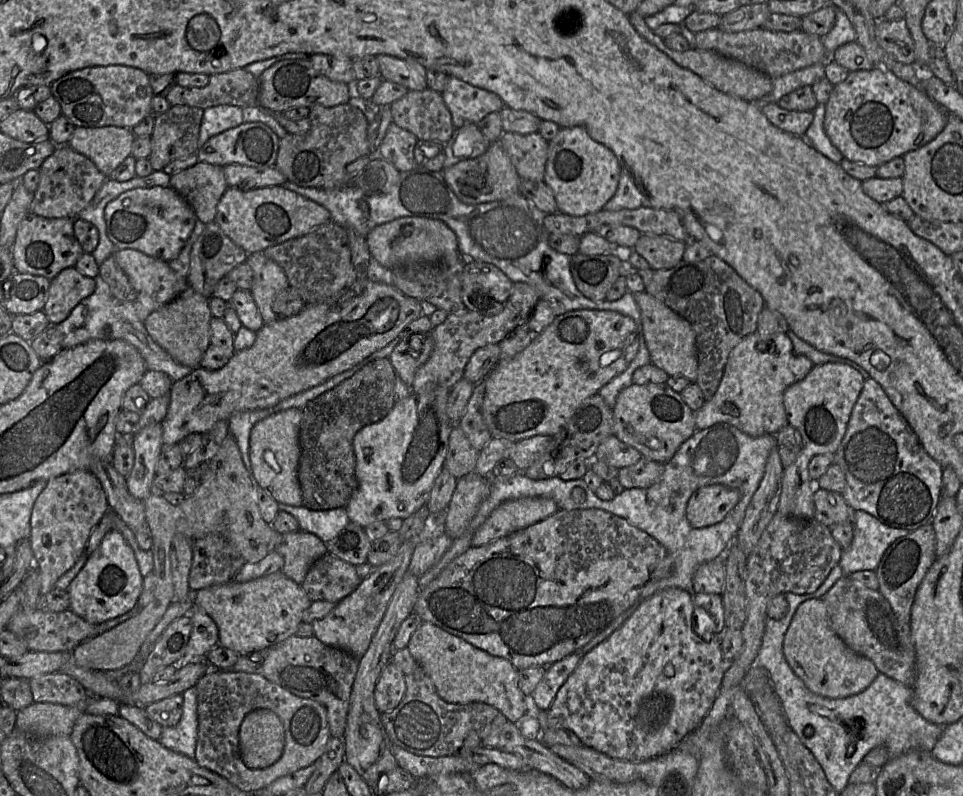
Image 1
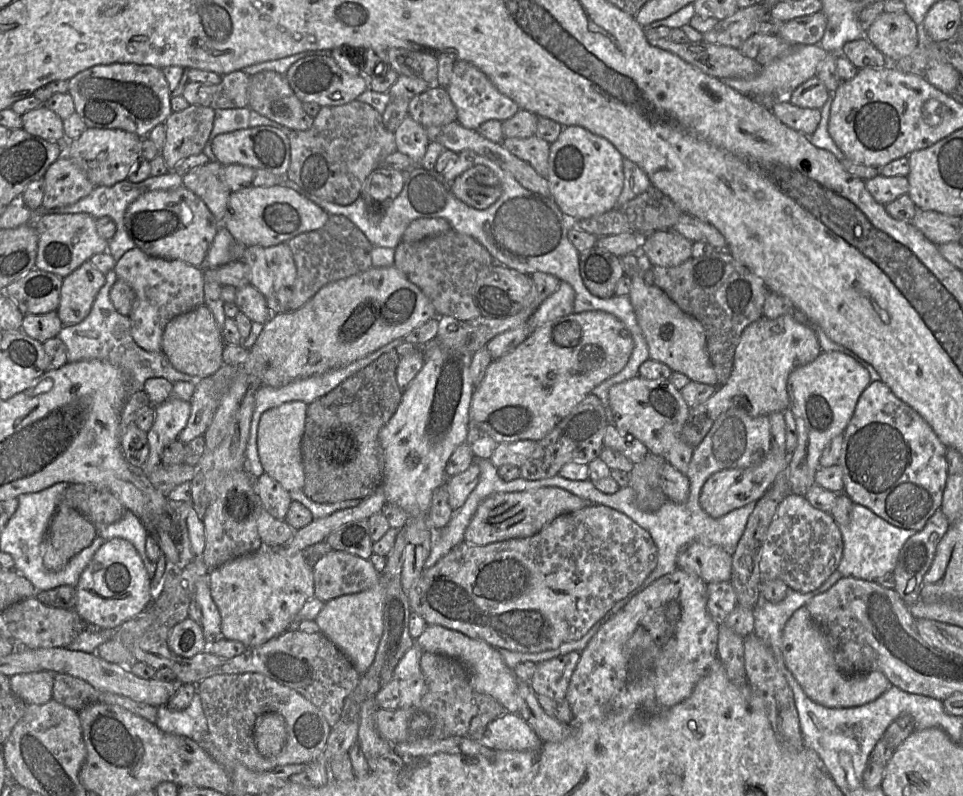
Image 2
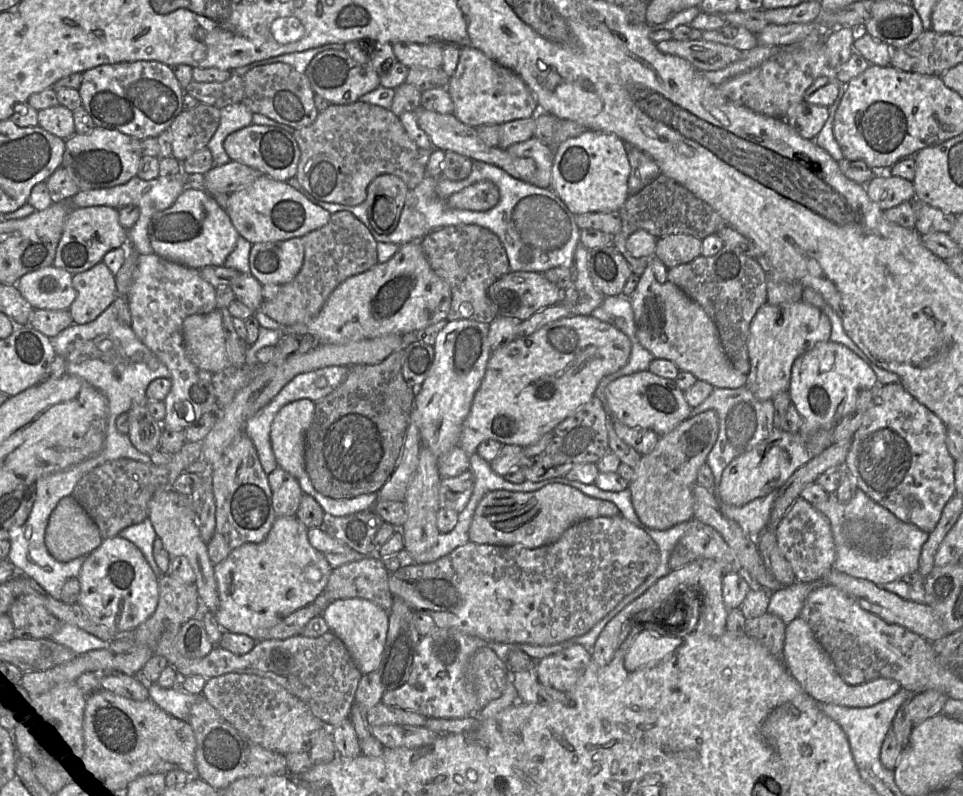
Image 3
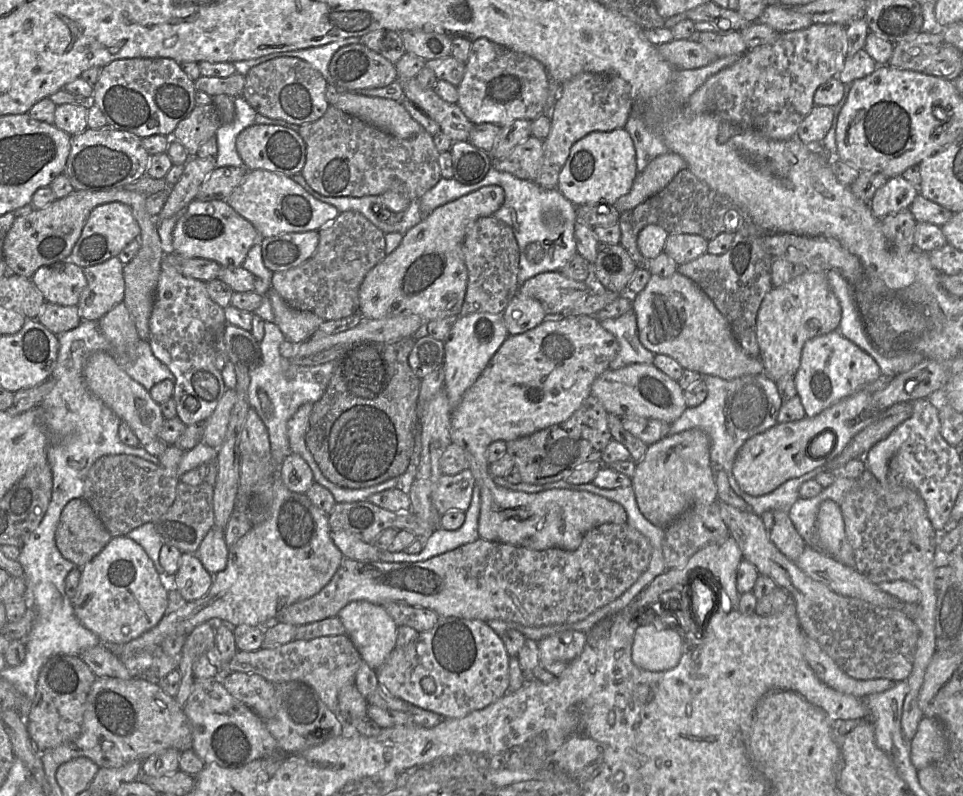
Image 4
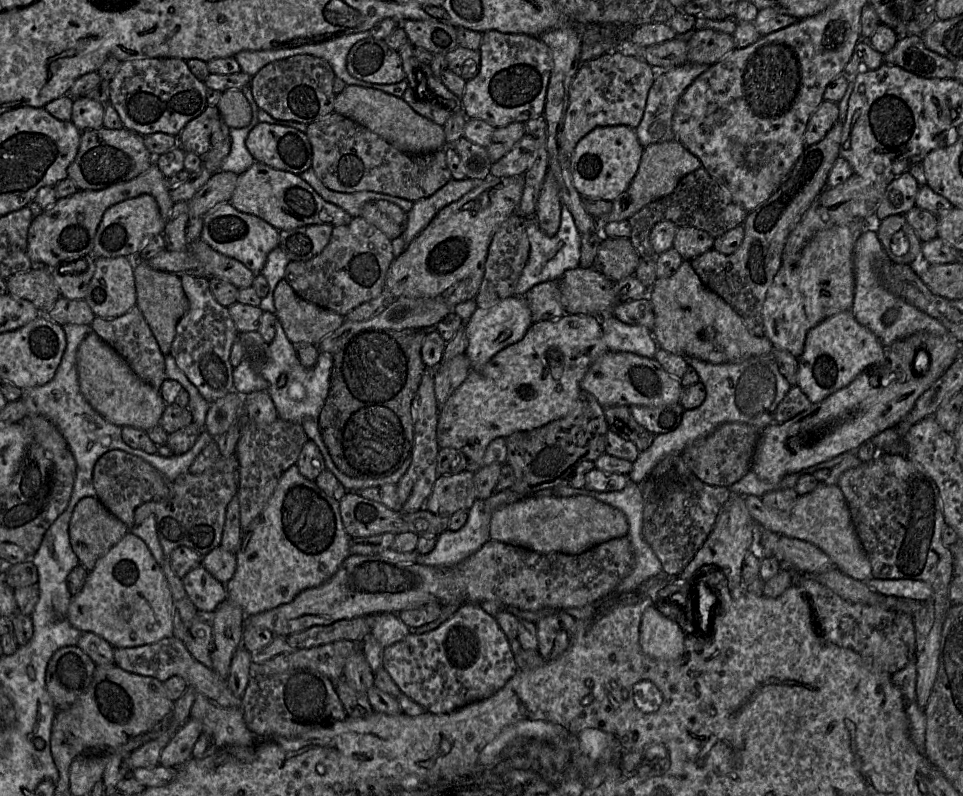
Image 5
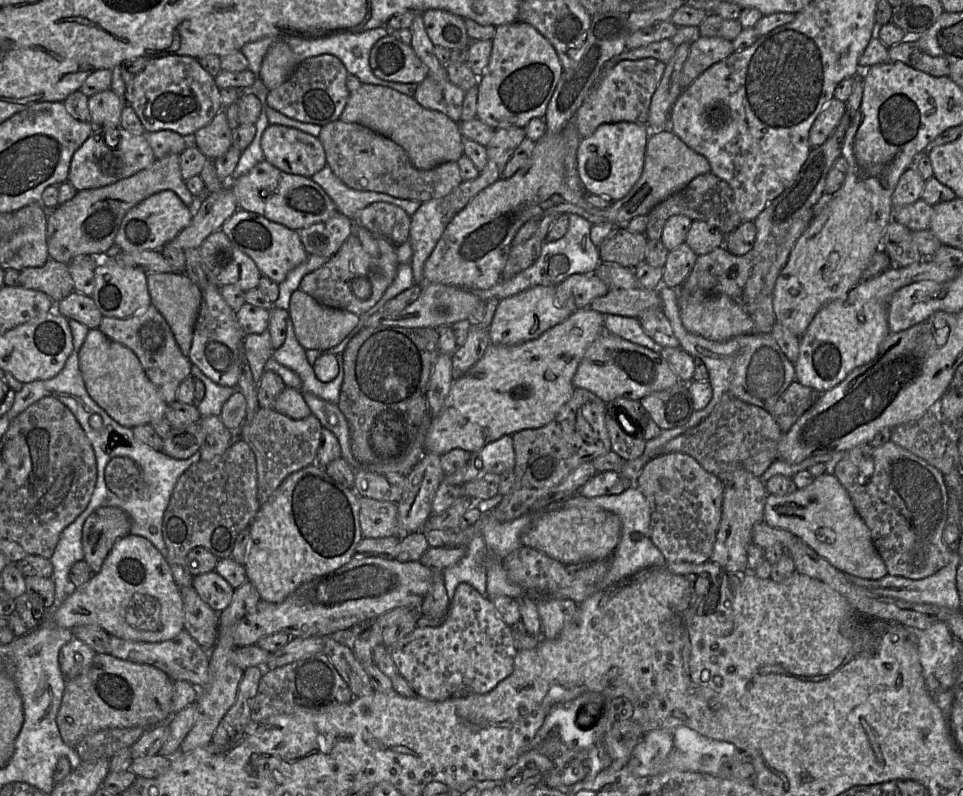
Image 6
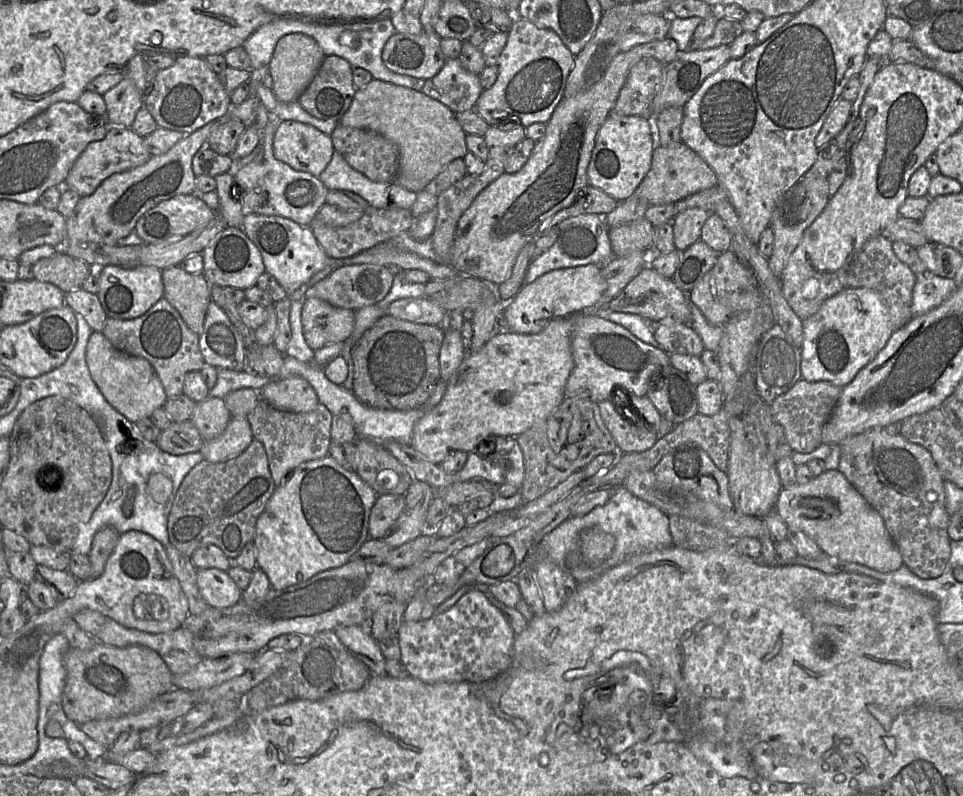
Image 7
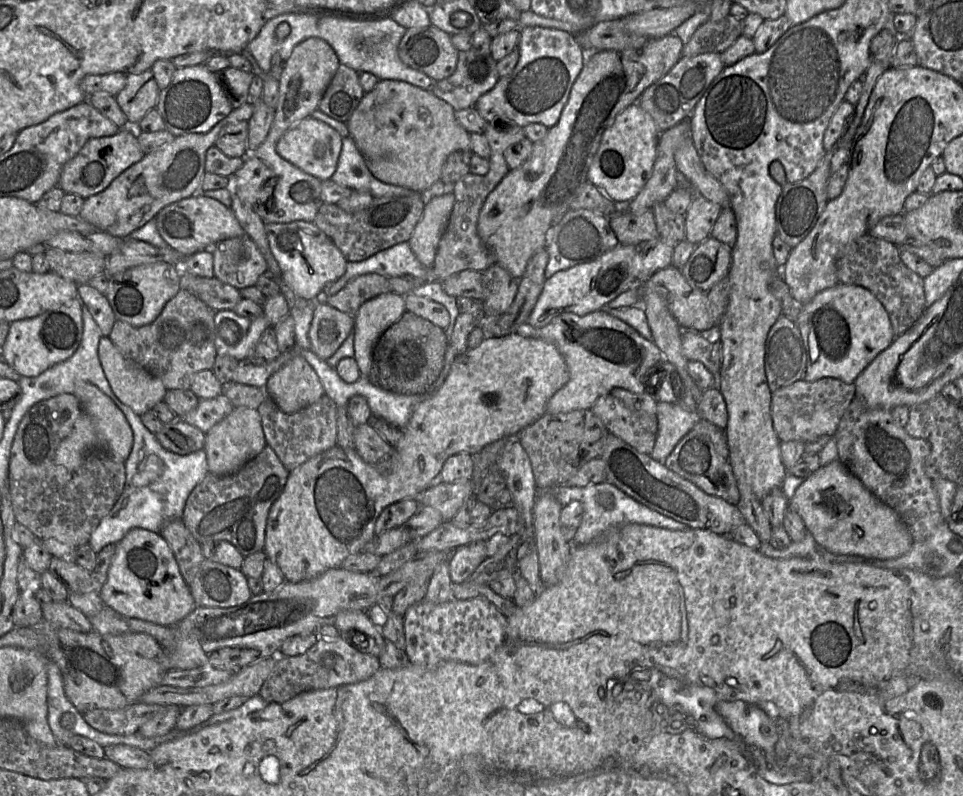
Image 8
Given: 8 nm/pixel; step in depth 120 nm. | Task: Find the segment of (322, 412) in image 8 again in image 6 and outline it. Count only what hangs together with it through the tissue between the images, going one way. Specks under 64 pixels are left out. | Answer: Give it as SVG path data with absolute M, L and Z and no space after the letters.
M259 407L252 419L243 423L239 437L252 449L257 465L257 498L263 505L291 473L314 464L323 426L316 416L295 420L275 409Z

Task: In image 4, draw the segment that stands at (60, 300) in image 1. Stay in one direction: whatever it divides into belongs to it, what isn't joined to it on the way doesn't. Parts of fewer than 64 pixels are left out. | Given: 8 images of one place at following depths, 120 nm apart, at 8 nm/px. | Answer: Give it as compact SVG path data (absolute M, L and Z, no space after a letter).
M118 257L83 268L86 286L83 289L78 306L82 320L98 321L124 299L124 264Z

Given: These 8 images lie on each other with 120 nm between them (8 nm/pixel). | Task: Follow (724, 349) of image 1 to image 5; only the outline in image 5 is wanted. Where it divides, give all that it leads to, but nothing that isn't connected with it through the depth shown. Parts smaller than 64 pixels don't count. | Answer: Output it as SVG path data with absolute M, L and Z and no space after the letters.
M844 120L836 121L822 140L806 146L777 191L757 208L748 212L743 223L743 241L734 253L725 255L711 249L691 260L691 265L702 283L722 297L742 318L747 329L756 336L764 335L762 307L768 288L781 266L786 239L826 188L829 173L840 157L844 124Z

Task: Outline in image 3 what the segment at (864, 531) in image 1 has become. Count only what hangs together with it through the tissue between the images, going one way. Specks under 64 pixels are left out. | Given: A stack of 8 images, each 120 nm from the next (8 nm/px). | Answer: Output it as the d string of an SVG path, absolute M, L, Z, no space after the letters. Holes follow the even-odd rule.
M857 489L853 498L846 503L841 503L836 493L830 493L826 501L812 505L828 518L831 526L836 548L833 569L879 586L901 580L917 572L921 550L929 534L913 524L902 522L862 490ZM853 522L861 522L876 531L883 532L886 542L884 550L871 552L856 546L847 534L848 523Z

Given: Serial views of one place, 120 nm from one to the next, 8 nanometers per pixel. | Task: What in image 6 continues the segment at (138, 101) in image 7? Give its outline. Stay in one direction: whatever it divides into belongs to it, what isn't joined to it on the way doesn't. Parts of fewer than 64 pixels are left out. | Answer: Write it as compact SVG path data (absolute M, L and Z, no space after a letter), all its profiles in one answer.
M108 89L89 97L89 111L92 125L119 126L121 113L127 105L113 90Z

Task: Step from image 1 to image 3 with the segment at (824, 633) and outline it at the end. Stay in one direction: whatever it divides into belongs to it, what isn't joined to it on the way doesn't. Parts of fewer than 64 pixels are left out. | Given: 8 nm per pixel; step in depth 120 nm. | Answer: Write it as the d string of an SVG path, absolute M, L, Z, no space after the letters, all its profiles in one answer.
M796 617L786 627L784 663L802 688L819 704L870 707L892 697L902 688L898 681L887 678L878 678L860 685L847 684L830 656L817 641L808 623L801 617Z

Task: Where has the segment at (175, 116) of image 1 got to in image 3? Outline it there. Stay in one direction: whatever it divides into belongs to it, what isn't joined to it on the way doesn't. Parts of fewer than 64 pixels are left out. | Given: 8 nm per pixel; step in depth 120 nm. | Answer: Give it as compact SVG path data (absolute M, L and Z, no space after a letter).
M202 102L190 110L183 110L168 128L172 134L172 157L182 163L195 152L207 147L218 128L220 114L219 108Z

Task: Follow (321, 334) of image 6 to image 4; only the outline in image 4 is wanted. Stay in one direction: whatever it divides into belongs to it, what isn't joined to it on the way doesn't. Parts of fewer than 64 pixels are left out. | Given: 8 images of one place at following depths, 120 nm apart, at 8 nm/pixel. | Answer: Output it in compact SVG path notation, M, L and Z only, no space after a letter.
M271 287L268 295L275 317L274 322L286 340L301 344L310 339L324 323L322 318L312 312L291 308Z

